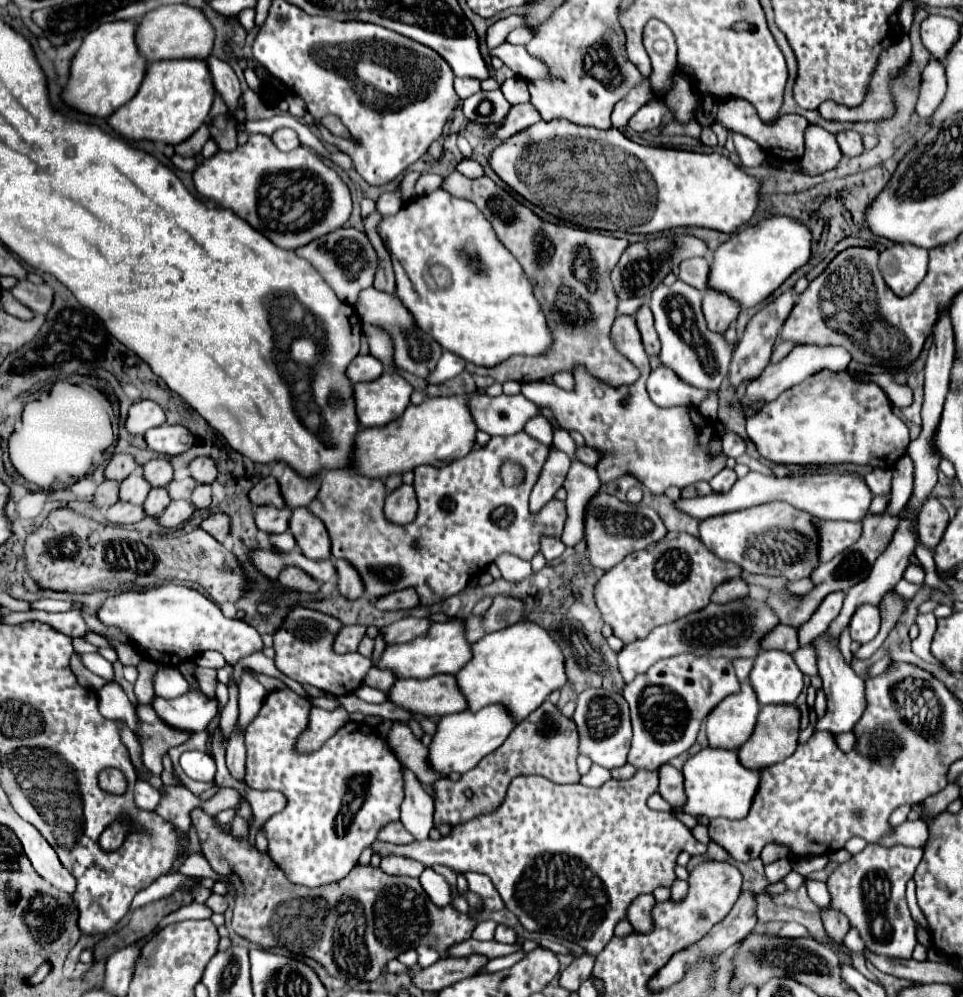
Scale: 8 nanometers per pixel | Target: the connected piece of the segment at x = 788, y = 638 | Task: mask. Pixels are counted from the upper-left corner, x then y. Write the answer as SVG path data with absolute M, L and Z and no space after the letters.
M779 624L775 630L769 630L763 636L763 642L759 642L759 648L761 650L777 648L777 650L787 650L789 654L795 652L799 648L799 644L797 644L797 628Z

